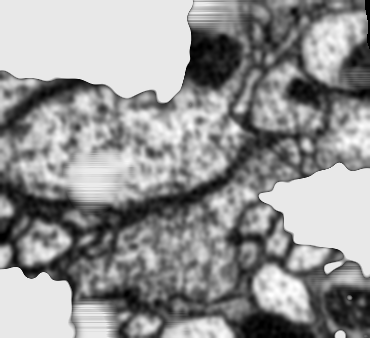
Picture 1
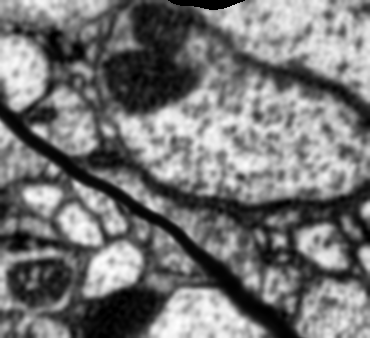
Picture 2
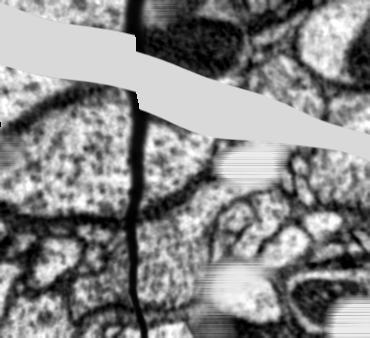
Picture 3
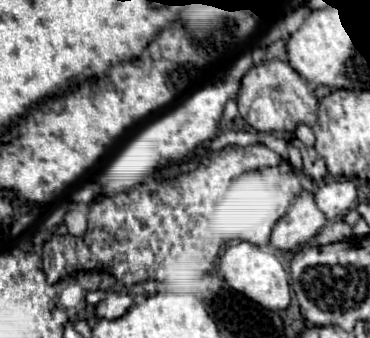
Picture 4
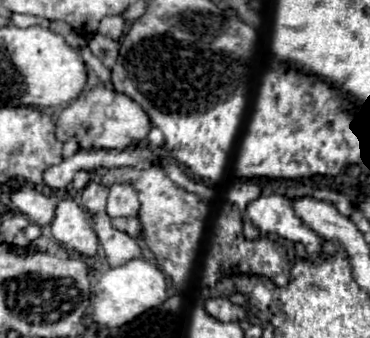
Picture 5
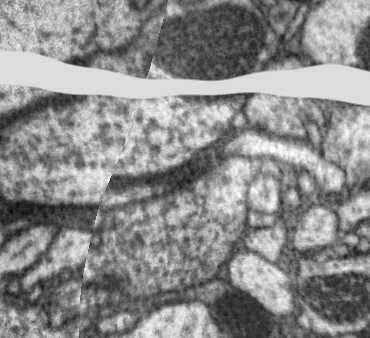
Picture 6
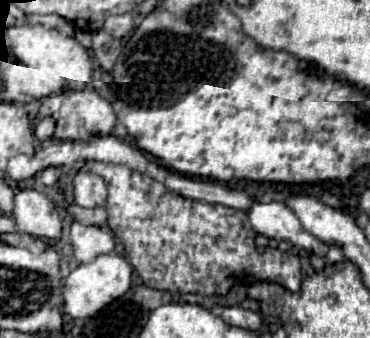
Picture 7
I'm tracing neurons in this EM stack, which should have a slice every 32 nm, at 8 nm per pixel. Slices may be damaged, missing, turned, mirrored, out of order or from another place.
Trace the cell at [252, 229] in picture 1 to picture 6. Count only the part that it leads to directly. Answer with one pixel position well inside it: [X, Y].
[265, 195]

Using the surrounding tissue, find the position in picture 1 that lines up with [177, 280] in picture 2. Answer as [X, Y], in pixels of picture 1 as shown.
[218, 307]

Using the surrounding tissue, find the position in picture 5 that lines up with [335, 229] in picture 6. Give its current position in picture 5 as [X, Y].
[51, 221]

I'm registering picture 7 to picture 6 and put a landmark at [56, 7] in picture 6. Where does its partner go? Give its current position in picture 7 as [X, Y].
[327, 10]

